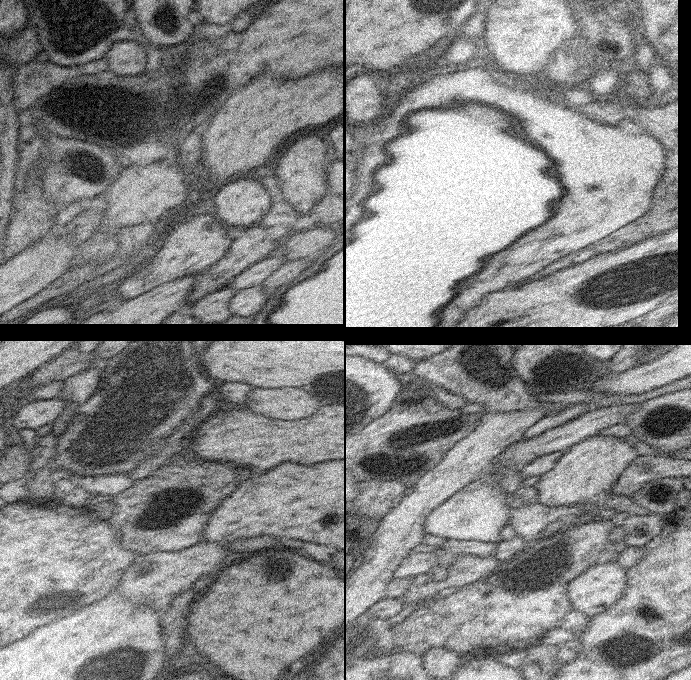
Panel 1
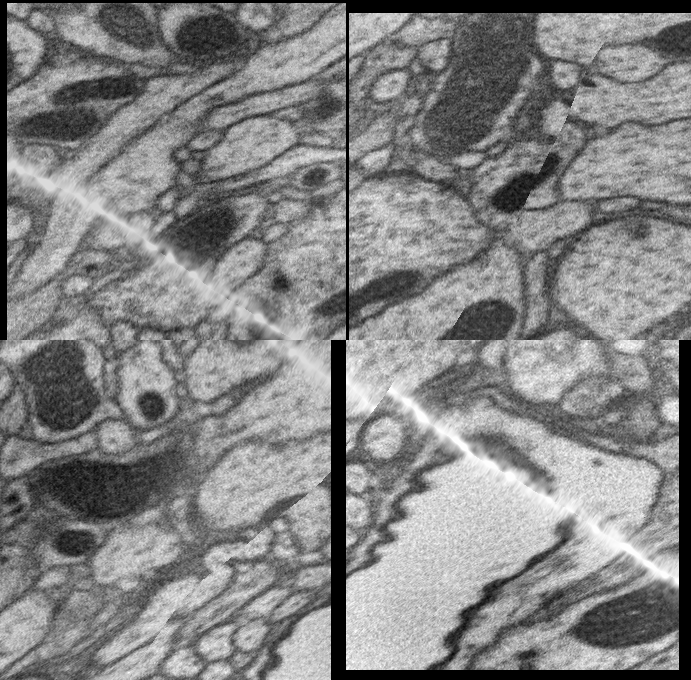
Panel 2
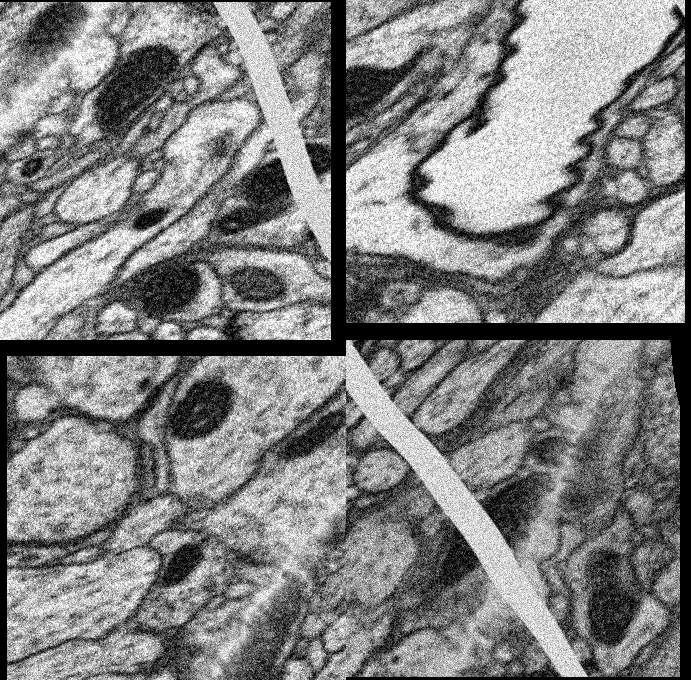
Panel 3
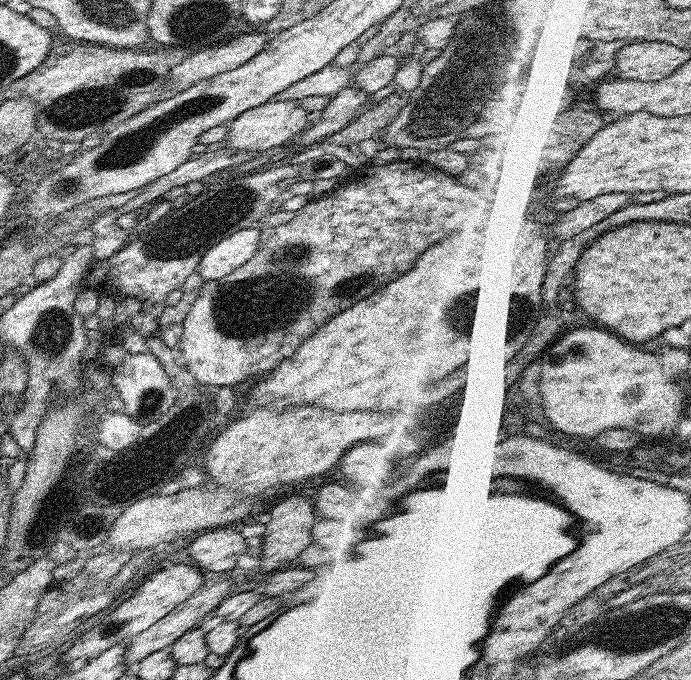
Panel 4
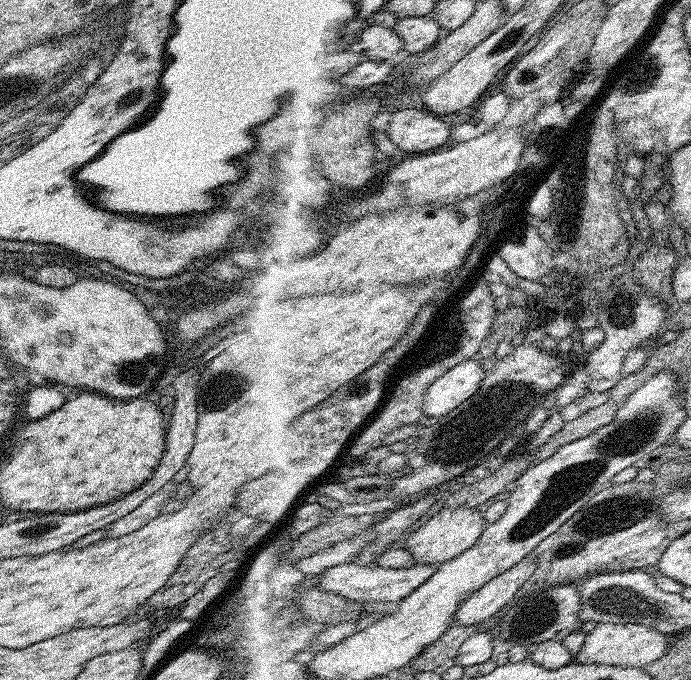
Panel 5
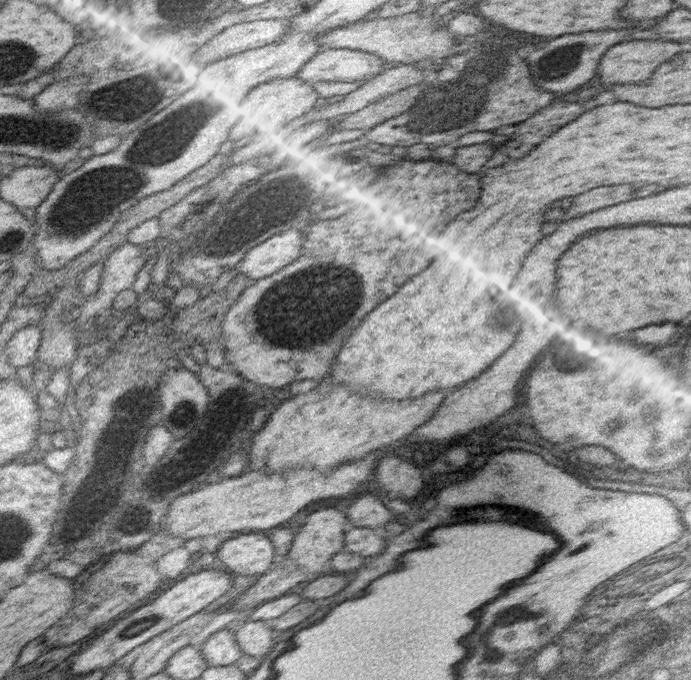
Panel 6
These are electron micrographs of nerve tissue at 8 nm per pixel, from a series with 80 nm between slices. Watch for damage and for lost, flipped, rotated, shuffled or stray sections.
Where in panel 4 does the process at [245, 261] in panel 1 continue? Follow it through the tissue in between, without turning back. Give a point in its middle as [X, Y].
[186, 617]

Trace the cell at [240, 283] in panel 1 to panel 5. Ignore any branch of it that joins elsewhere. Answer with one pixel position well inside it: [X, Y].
[373, 72]

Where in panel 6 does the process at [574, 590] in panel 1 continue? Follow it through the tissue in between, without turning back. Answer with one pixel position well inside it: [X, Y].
[283, 249]

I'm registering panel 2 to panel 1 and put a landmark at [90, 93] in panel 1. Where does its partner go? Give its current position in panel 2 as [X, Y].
[71, 470]

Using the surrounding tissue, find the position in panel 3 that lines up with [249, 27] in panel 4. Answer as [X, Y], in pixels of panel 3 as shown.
[124, 298]

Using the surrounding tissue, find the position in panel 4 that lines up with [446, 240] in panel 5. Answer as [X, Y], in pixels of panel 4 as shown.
[256, 434]

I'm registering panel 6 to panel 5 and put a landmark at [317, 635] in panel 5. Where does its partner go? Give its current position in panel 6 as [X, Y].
[406, 9]

